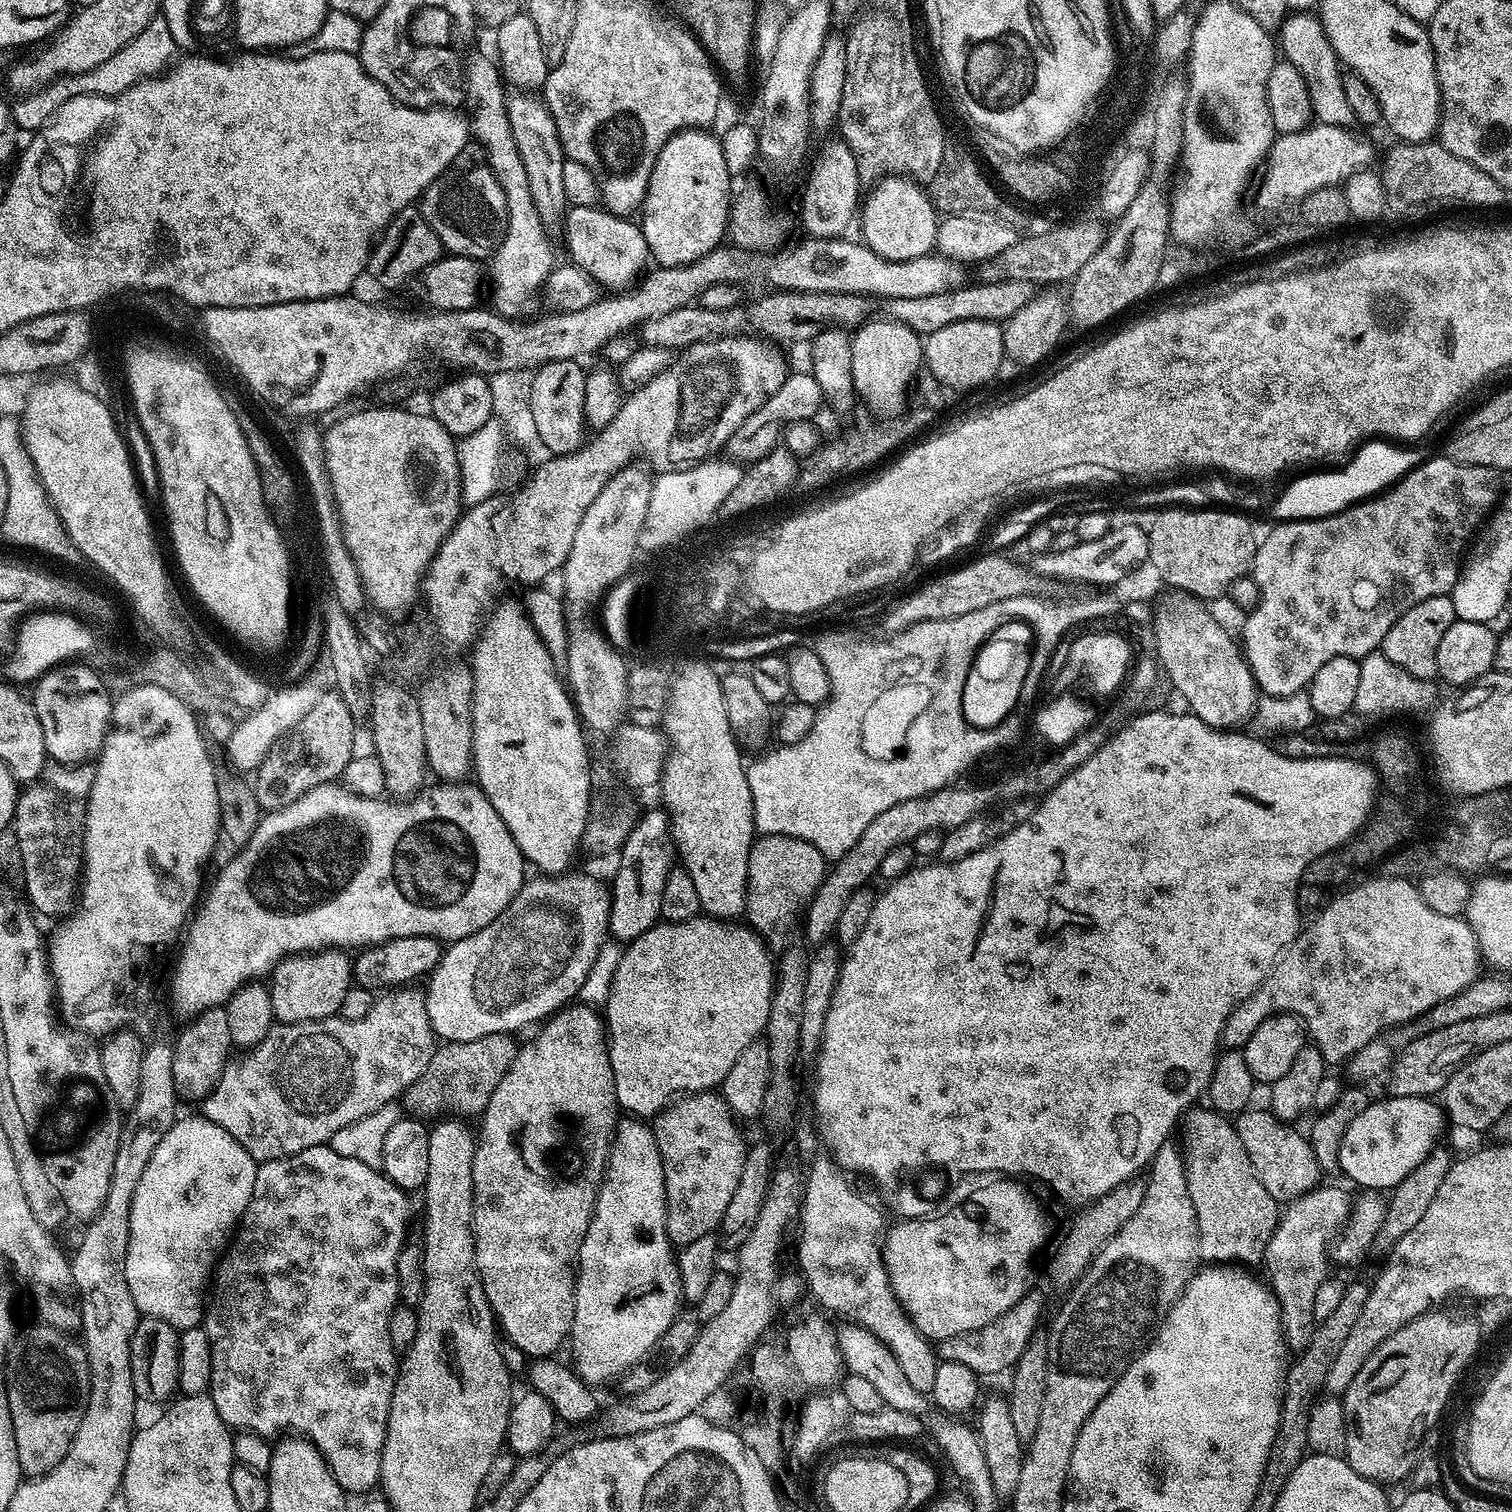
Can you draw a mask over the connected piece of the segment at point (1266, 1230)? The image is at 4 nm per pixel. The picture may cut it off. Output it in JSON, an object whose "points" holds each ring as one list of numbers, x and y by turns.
{"points":[[1215,1110,1207,1111,1191,1113,1192,1129,1188,1132,1188,1148,1184,1152,1186,1182,1190,1190,1190,1202,1194,1202,1198,1226,1199,1259,1208,1260,1204,1262,1216,1266,1259,1265,1280,1220,1281,1205,1270,1198,1270,1194,1266,1194,1266,1186,1258,1182,1258,1174,1254,1174,1254,1166,1250,1166,1250,1154,1246,1154,1246,1146,1242,1146,1242,1138,1238,1138,1235,1123]]}

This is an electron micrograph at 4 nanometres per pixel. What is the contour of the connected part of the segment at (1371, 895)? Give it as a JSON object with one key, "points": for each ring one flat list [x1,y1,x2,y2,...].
{"points":[[1374,878,1374,880,1366,881,1365,884,1355,884,1351,885,1353,888,1349,892,1344,892,1341,896,1334,897,1333,900,1331,897,1325,903,1324,909,1318,914,1318,918,1311,921,1303,930,1297,932,1292,943,1280,953,1280,959,1272,967,1267,978,1260,983,1258,990,1254,990,1254,994,1250,994,1250,998,1246,998,1232,1011,1224,1027,1222,1037,1222,1044,1225,1049,1243,1049,1245,1042,1250,1038,1250,1034,1254,1034,1254,1030,1258,1030,1258,1026,1262,1026,1262,1022,1266,1022,1266,1018,1287,1014,1297,1016,1302,1021,1311,1043,1320,1049,1325,1065,1343,1065,1351,1059,1356,1051,1362,1050,1372,1040,1377,1039,1381,1033,1388,1034,1386,1032,1390,1031,1391,1028,1396,1028,1399,1024,1408,1024,1411,1020,1418,1019,1419,1021,1421,1018,1426,1017,1428,1012,1438,1006,1439,1003,1454,998,1475,983,1482,972,1480,970,1482,957,1480,954,1480,943,1476,941,1474,930,1468,925,1467,919,1459,916,1438,914,1438,910,1430,910,1430,906,1426,906,1426,902,1422,902,1422,894,1419,887,1411,879,1390,878,1389,880,1384,880]]}

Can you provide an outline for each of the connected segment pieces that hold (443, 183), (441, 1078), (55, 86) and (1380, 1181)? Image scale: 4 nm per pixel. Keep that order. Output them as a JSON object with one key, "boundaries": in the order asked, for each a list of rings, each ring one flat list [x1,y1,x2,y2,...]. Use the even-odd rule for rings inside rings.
{"boundaries":[[[487,166,465,168,461,172,452,170,439,176,424,191,418,207,430,230,438,234,441,249,453,256,468,256,477,262,483,261,483,256,484,259,491,257,504,239,504,228,508,225,506,194,502,194,498,178,494,178,492,169]],[[499,1032,498,1034,486,1034,482,1038,474,1038,470,1042,444,1042,436,1049,436,1053,430,1058,430,1066,420,1076,419,1080,412,1085,410,1097,424,1112,436,1112,445,1104,448,1108,456,1108,463,1117,479,1117,484,1108,490,1102,490,1094,498,1090,498,1082,506,1078,506,1072,510,1070,518,1053,518,1043,515,1035]],[[157,14,146,26,146,30,142,30,142,34,138,34,138,38,134,38,129,44,122,46,122,50,118,50,118,54,114,54,114,58,106,58,106,62,102,62,102,66,89,72,61,78,35,94,28,94,17,99,20,101,17,102,16,106,14,104,11,109,12,120,20,130,28,131,28,134,35,134,52,119,52,115,70,98,122,94,133,88,135,84,141,84,146,80,160,76,177,59,176,55,178,56,178,49,170,34,170,26,166,26,166,18,163,14]],[[1389,1095,1388,1100,1370,1102,1354,1122,1350,1122,1346,1134,1342,1138,1340,1147,1340,1172,1348,1175,1356,1184,1364,1188,1385,1188,1391,1190,1422,1162,1426,1154,1432,1152,1438,1140,1435,1137,1440,1132,1440,1127,1446,1124,1446,1116,1441,1105,1435,1099,1426,1096,1393,1096]]]}

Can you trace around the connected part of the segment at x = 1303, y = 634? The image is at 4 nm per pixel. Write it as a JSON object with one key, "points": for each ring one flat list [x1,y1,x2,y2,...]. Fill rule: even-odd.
{"points":[[1437,454,1433,460,1425,459,1423,463,1406,472,1395,484,1383,494,1375,495,1371,499,1364,499,1360,503,1343,512,1334,513,1332,516,1318,517,1316,520,1286,520,1277,523,1277,528,1268,532,1268,537,1261,539,1256,546,1256,554,1250,565,1250,575,1257,584,1259,600,1255,607,1244,616,1244,629,1238,632,1238,640,1242,645,1244,659,1247,660,1252,676,1256,680,1256,687,1264,696,1295,696,1307,689,1308,683,1314,678,1314,674,1330,658,1335,656,1364,657,1377,651,1380,644,1386,638,1386,630,1410,610,1410,606,1418,606,1418,602,1426,602,1426,598,1446,596,1456,585,1456,579,1460,577,1462,561,1466,556,1466,549,1470,541,1477,535,1480,523,1483,525,1489,519,1490,513,1497,507,1502,496,1501,473,1490,466,1470,466,1459,464,1448,456]]}

